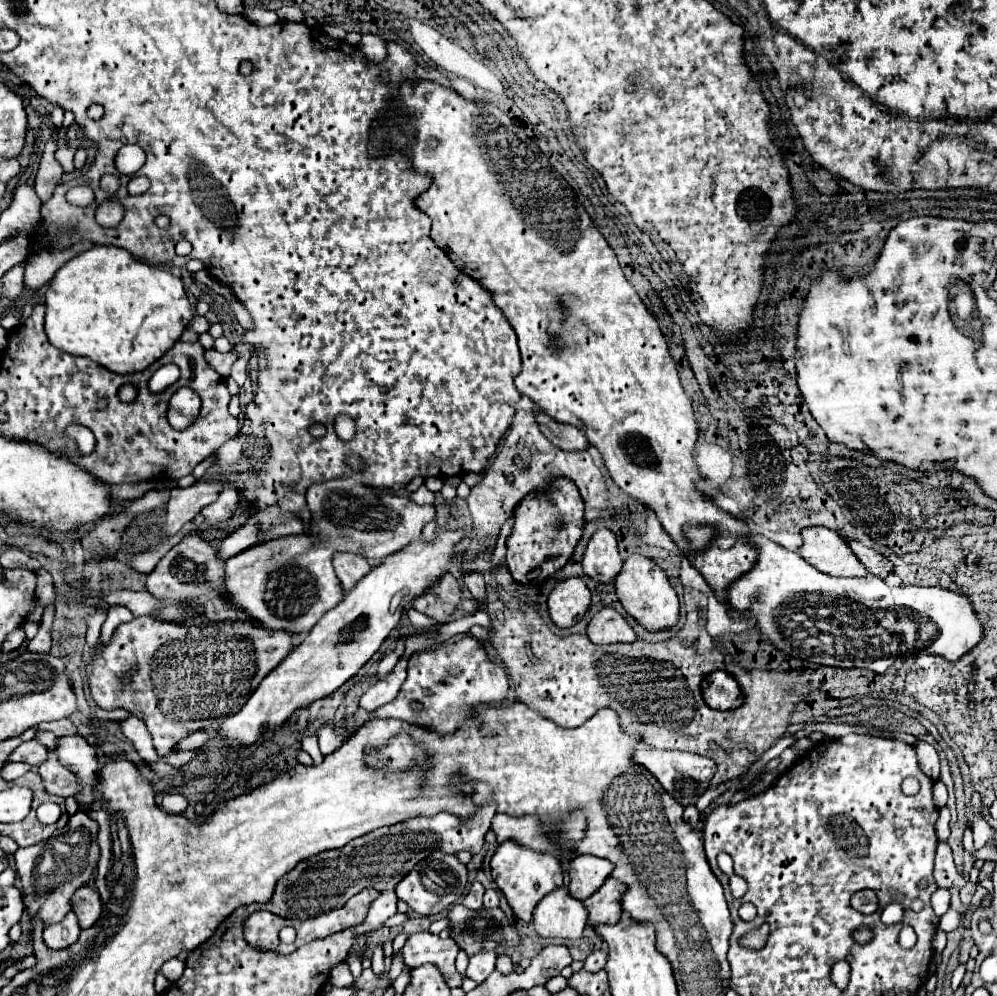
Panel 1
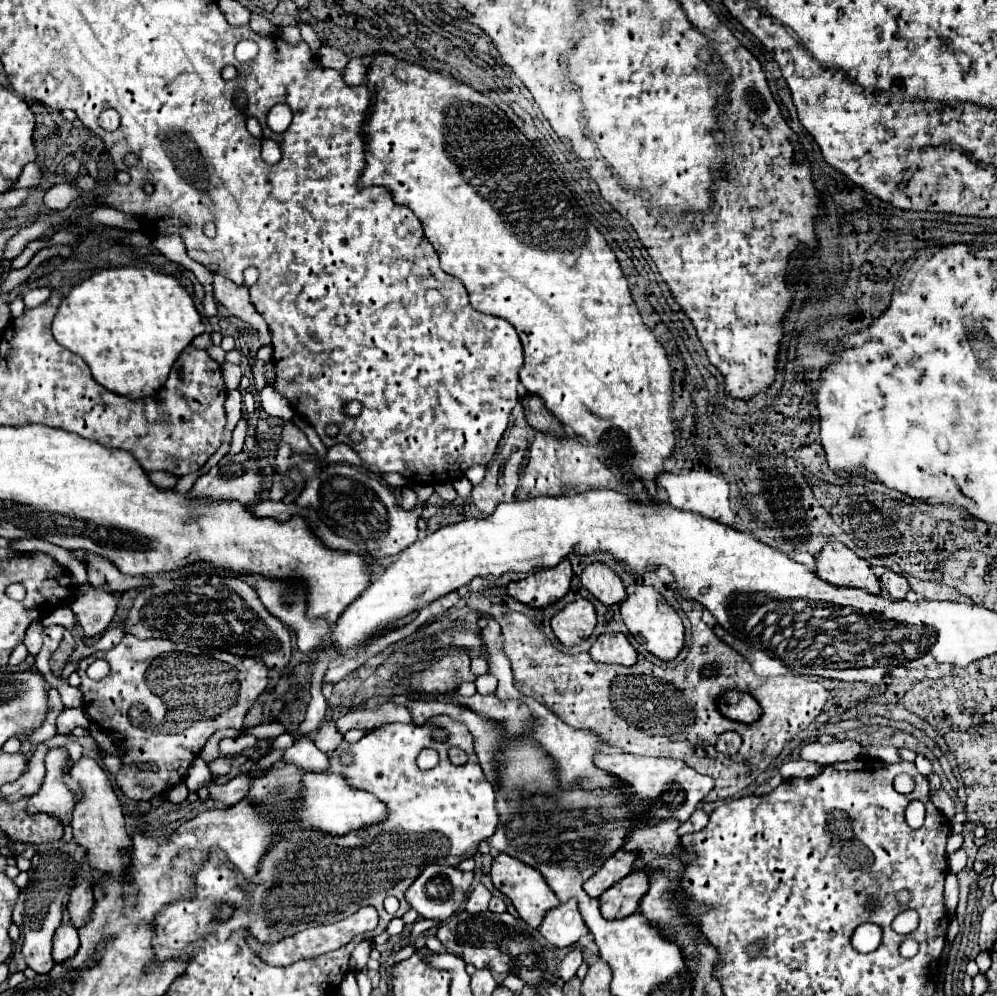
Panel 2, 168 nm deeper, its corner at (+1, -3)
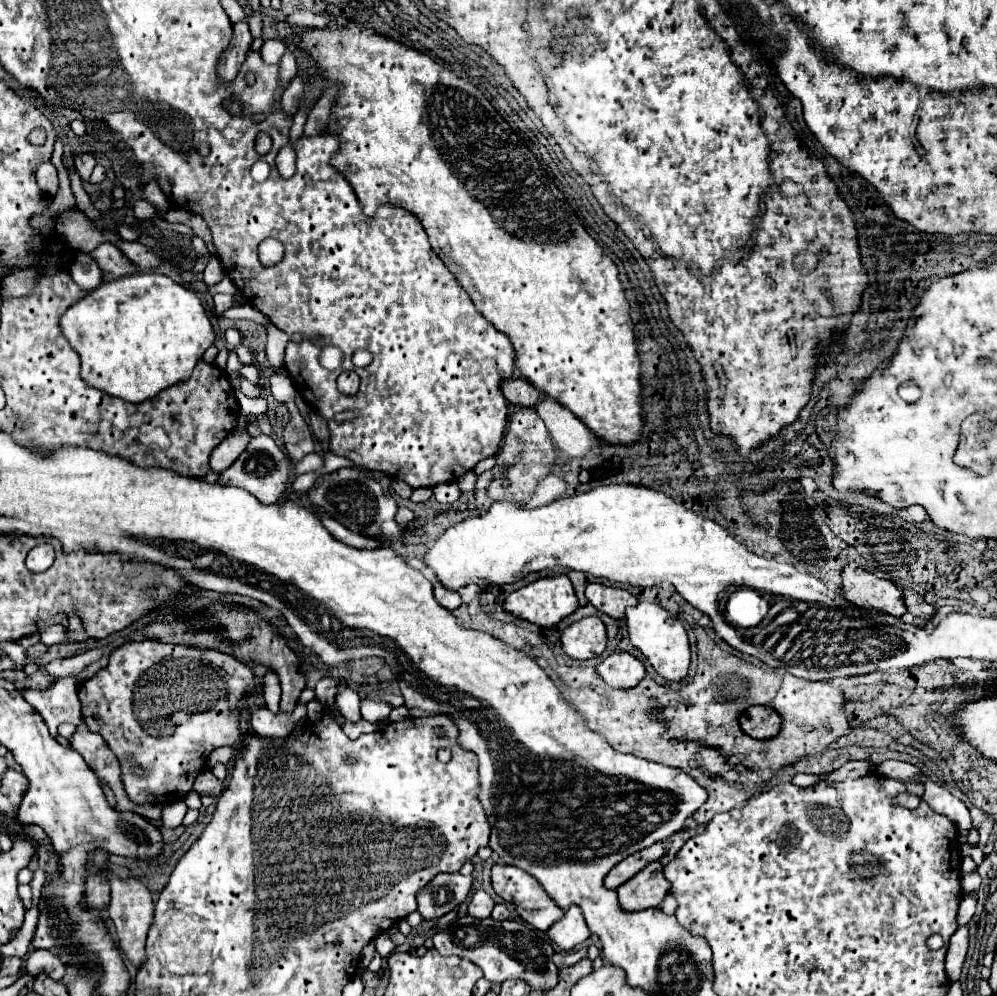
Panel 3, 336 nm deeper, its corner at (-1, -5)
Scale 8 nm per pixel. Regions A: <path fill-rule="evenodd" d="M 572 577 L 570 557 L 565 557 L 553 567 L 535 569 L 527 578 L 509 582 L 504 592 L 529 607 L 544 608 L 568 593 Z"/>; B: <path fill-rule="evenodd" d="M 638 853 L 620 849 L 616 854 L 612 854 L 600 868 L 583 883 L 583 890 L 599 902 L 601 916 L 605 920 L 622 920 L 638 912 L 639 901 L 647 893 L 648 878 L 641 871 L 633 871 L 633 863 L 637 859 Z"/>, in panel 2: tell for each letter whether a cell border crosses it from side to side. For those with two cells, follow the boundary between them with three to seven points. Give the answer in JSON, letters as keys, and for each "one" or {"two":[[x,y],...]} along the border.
{"A":"one","B":{"two":[[632,872],[613,883],[597,898]]}}

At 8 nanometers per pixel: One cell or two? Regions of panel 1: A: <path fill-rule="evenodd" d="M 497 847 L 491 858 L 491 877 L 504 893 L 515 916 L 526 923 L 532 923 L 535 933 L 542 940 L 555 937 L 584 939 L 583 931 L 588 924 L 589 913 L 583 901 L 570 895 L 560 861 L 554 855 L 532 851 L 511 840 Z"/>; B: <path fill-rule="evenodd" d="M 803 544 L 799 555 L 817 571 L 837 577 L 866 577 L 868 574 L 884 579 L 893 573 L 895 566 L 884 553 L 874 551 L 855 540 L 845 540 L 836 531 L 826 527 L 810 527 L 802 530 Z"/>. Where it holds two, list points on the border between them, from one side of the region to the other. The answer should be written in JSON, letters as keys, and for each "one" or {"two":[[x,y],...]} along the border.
{"A":{"two":[[564,886],[560,886],[546,894],[535,905],[532,911],[531,922]]},"B":{"two":[[847,540],[846,542],[853,554],[869,573]]}}

